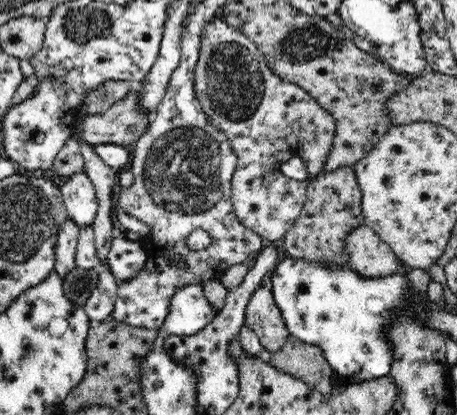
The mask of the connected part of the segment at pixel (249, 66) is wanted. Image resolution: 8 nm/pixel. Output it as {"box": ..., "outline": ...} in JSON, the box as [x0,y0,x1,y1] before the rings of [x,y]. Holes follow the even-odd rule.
{"box":[194,17,334,242],"outline":[[[217,17],[213,22],[207,24],[205,31],[202,33],[202,40],[200,45],[200,55],[197,62],[197,67],[194,72],[194,88],[195,94],[201,103],[203,112],[208,116],[208,119],[213,123],[220,131],[223,131],[225,135],[228,136],[228,140],[234,149],[235,155],[239,159],[237,168],[233,174],[232,184],[232,205],[234,206],[234,213],[236,214],[237,220],[249,230],[252,230],[255,234],[258,234],[262,239],[270,240],[275,242],[275,240],[281,240],[286,235],[286,232],[293,226],[295,220],[301,214],[304,201],[307,200],[307,184],[311,184],[312,178],[319,175],[322,172],[322,162],[324,158],[329,154],[331,146],[333,146],[333,135],[334,135],[334,120],[332,116],[325,112],[319,103],[311,96],[308,92],[303,89],[299,89],[297,85],[287,83],[287,81],[277,77],[274,73],[271,73],[269,69],[269,64],[266,63],[265,57],[261,55],[257,46],[249,41],[247,37],[241,35],[237,31],[233,31],[233,28],[229,27],[223,19]],[[293,156],[299,156],[301,159],[307,161],[307,170],[311,174],[312,178],[307,180],[297,180],[289,179],[279,170],[280,165],[284,163],[286,158],[291,158]]]}

